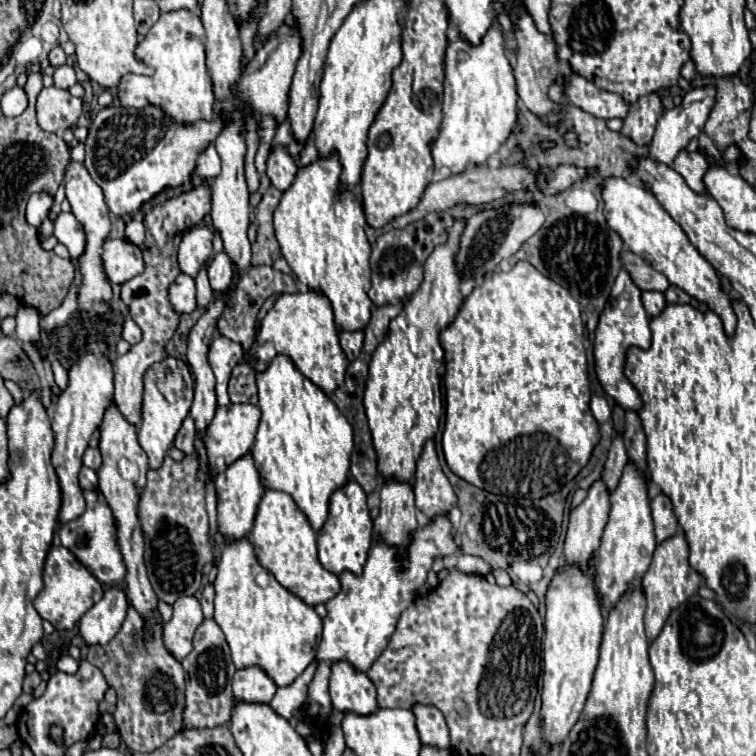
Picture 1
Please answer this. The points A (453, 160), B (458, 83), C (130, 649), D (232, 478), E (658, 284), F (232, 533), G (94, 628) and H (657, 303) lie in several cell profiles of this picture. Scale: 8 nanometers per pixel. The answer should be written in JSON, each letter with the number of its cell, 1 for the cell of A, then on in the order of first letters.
{"A":1,"B":1,"C":2,"D":3,"E":4,"F":3,"G":5,"H":6}

